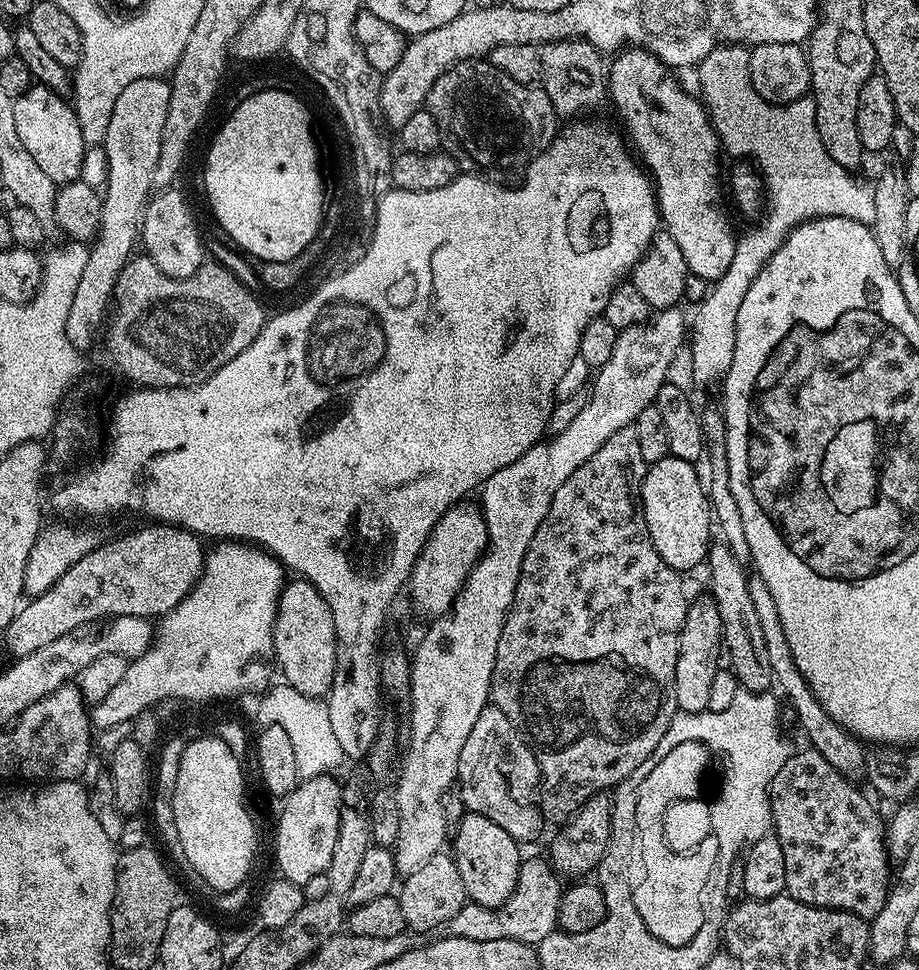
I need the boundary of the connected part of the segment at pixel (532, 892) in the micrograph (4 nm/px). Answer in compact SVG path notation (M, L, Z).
M525 859L520 865L518 882L514 886L514 894L502 902L497 908L487 908L481 904L465 903L454 918L446 925L449 936L470 938L478 942L494 942L495 940L517 940L529 946L542 942L542 938L553 935L557 931L558 906L562 895L562 880L552 871L547 859Z

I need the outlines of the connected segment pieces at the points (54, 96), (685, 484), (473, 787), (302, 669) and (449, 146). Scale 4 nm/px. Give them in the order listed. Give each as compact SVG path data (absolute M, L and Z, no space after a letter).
M34 86L26 94L12 101L14 106L14 130L22 138L22 146L38 162L39 168L56 185L70 184L80 179L86 145L82 138L82 126L78 126L75 107L64 101L65 97L43 86Z
M669 455L645 471L644 483L638 493L638 504L654 542L654 550L658 550L666 566L681 574L705 563L710 547L708 535L714 532L708 494L702 480L700 484L696 470L690 462Z
M495 706L484 708L482 714L478 714L478 722L474 722L470 738L466 738L466 746L462 746L456 778L465 809L490 818L490 822L498 822L517 842L534 839L540 827L545 827L546 821L540 815L540 771L536 756L510 718Z
M292 578L285 583L278 598L274 626L274 664L283 683L294 686L298 694L327 697L332 691L336 669L336 631L334 614L326 606L326 598L318 594L309 580Z
M461 62L455 64L452 68L446 69L436 79L434 86L430 86L426 101L426 111L432 115L440 131L440 148L456 161L457 169L463 170L468 174L483 173L485 171L483 168L505 168L508 172L514 171L515 168L520 168L519 170L527 169L533 158L540 155L551 144L552 139L558 135L558 127L556 128L556 123L558 123L556 107L550 102L547 94L541 88L518 83L517 80L510 78L505 72L500 71L499 68L492 67L491 63L488 62Z

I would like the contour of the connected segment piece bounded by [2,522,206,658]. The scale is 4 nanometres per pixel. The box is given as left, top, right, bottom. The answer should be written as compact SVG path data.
M152 522L147 526L149 528L128 532L109 544L101 543L90 554L74 562L74 566L70 566L66 574L62 574L62 578L50 590L29 599L12 619L7 630L2 633L2 640L12 658L34 654L34 650L50 646L54 638L73 635L77 630L83 629L80 628L83 624L88 624L91 620L103 621L118 616L159 618L174 610L174 606L178 606L178 602L182 602L182 598L186 598L188 591L198 582L204 569L206 548L200 545L203 544L201 537L187 532L185 528L177 528L175 524Z

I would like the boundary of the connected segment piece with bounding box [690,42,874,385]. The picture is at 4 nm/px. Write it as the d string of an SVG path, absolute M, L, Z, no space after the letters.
M725 42L710 50L698 65L699 95L712 117L721 149L736 156L732 158L743 158L754 165L767 196L764 217L753 228L739 233L734 259L726 274L709 287L708 297L695 309L696 317L693 320L691 317L692 380L696 384L719 385L730 370L730 362L734 362L738 306L742 306L750 282L758 278L762 266L780 249L793 228L805 220L820 220L824 216L850 218L869 226L874 222L873 185L859 180L856 174L830 158L826 146L822 146L822 138L818 138L816 101L811 95L789 104L771 104L761 98L750 82L751 57L747 47Z

